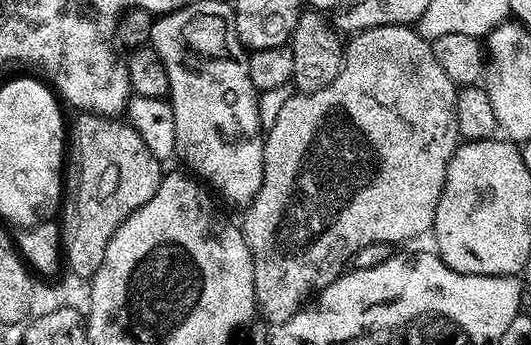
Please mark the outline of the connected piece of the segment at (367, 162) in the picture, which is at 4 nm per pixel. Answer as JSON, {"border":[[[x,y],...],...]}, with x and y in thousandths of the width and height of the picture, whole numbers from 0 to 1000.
{"border":[[[714,75],[697,81],[653,113],[648,133],[648,194],[606,255],[589,272],[559,270],[539,290],[531,325],[524,325],[524,348],[503,368],[497,403],[497,507],[493,545],[465,588],[456,641],[460,693],[471,725],[478,771],[478,835],[482,838],[482,881],[488,907],[507,936],[525,939],[546,928],[582,872],[584,858],[616,835],[642,794],[674,719],[689,719],[689,707],[714,701],[768,701],[789,678],[806,678],[814,664],[814,641],[825,603],[825,580],[832,568],[832,545],[840,522],[840,487],[851,461],[863,414],[868,409],[859,357],[859,278],[863,249],[847,220],[832,203],[831,186],[819,168],[819,151],[808,113],[780,93],[776,75]]]}

